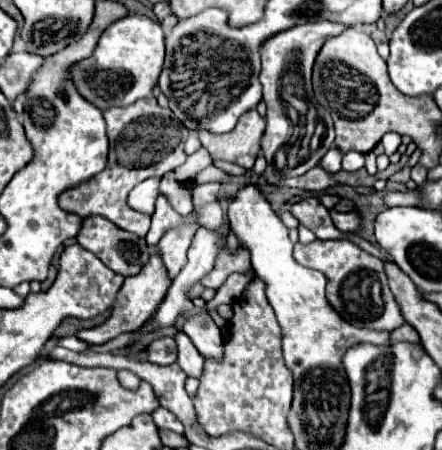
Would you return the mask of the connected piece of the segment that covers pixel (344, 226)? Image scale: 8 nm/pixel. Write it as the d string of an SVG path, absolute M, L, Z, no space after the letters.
M333 210L333 224L341 232L353 232L359 228L359 214L357 212L337 212Z

